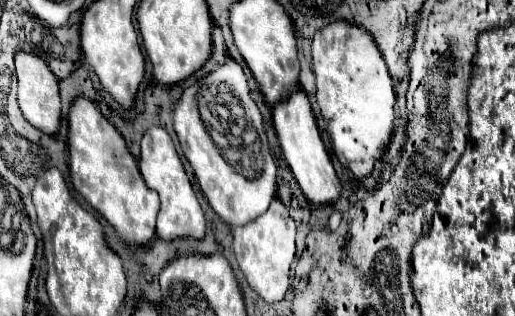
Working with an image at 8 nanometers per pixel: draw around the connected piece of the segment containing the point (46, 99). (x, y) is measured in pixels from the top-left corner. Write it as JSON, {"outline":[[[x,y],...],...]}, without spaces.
{"outline":[[[18,51],[16,75],[18,75],[18,103],[26,121],[48,135],[56,135],[60,127],[60,95],[58,95],[58,79],[50,71],[50,67],[36,53]]]}

